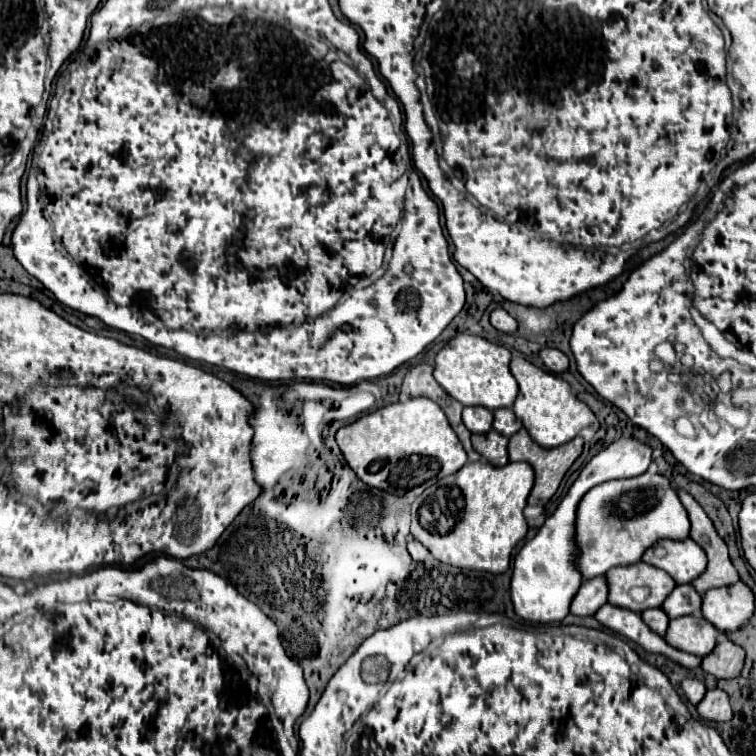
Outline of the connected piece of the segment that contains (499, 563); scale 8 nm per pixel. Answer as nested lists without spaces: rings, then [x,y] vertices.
[[[481,459],[475,463],[467,463],[459,473],[451,477],[449,483],[453,483],[453,491],[463,491],[463,509],[457,515],[457,525],[453,525],[453,529],[447,533],[441,533],[437,527],[423,529],[421,525],[413,525],[419,527],[413,529],[415,539],[419,539],[429,549],[429,553],[445,565],[489,573],[507,571],[513,547],[527,533],[523,509],[527,503],[527,495],[533,487],[533,467],[525,461],[493,467],[489,461]]]

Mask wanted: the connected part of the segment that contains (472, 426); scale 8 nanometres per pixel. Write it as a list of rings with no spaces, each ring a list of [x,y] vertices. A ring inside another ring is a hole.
[[[465,407],[463,423],[471,433],[487,433],[493,425],[493,413],[485,407]]]

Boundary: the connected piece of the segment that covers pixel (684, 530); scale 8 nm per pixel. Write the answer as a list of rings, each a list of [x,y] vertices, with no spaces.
[[[643,473],[633,479],[605,481],[595,485],[577,507],[575,543],[579,547],[577,567],[583,579],[605,575],[611,567],[631,565],[641,561],[645,549],[657,539],[689,537],[689,517],[681,505],[675,487],[663,475]]]

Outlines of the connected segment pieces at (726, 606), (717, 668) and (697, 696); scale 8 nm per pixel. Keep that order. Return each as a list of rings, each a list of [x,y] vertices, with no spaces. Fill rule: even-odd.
[[[743,581],[731,587],[715,587],[703,593],[701,613],[717,631],[737,631],[753,615],[753,593]]]
[[[719,635],[715,651],[703,657],[701,669],[717,679],[733,679],[739,677],[745,661],[745,651],[729,641],[725,635]]]
[[[683,679],[683,681],[681,681],[681,689],[683,689],[683,693],[687,695],[687,699],[689,699],[693,705],[697,705],[697,703],[703,699],[703,695],[707,693],[707,687],[705,687],[703,681],[699,681],[699,679]]]

